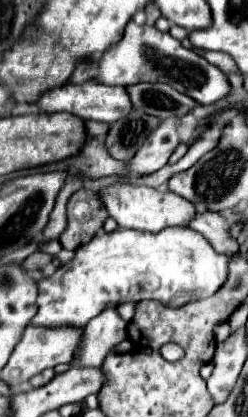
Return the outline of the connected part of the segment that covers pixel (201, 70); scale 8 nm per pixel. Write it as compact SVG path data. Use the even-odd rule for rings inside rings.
M130 22L126 26L124 38L108 52L104 52L104 56L96 62L96 66L100 70L98 80L104 84L130 86L138 82L166 82L200 104L220 102L232 90L228 76L218 66L210 64L196 52L184 48L170 34L164 34L152 26L138 26L136 22Z

